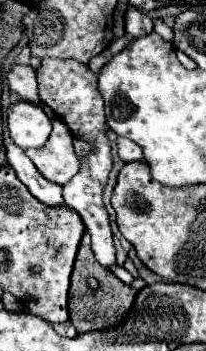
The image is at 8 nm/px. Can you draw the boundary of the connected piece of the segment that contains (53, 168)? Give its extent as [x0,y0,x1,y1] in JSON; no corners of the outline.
[26,121,80,185]

